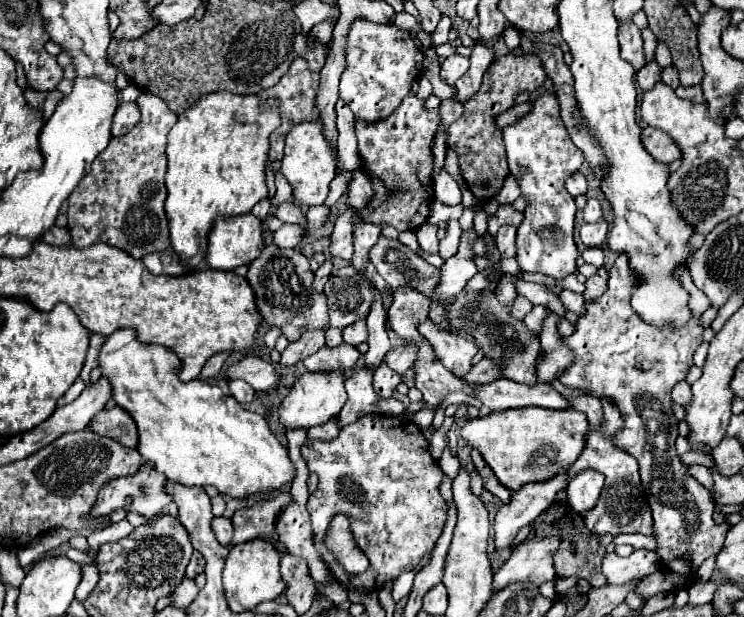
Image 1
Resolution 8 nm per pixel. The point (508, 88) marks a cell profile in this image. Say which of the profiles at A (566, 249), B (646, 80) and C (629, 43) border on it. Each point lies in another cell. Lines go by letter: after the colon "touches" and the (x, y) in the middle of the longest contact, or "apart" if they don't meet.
A: touches (505, 151)
B: apart
C: apart

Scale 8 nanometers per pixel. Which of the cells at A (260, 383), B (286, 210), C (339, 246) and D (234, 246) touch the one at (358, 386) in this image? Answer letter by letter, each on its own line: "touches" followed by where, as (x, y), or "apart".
A: apart
B: apart
C: apart
D: apart

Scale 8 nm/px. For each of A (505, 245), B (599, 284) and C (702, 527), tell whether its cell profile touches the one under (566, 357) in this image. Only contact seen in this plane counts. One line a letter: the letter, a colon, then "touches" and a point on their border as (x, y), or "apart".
A: apart
B: apart
C: touches (573, 354)

